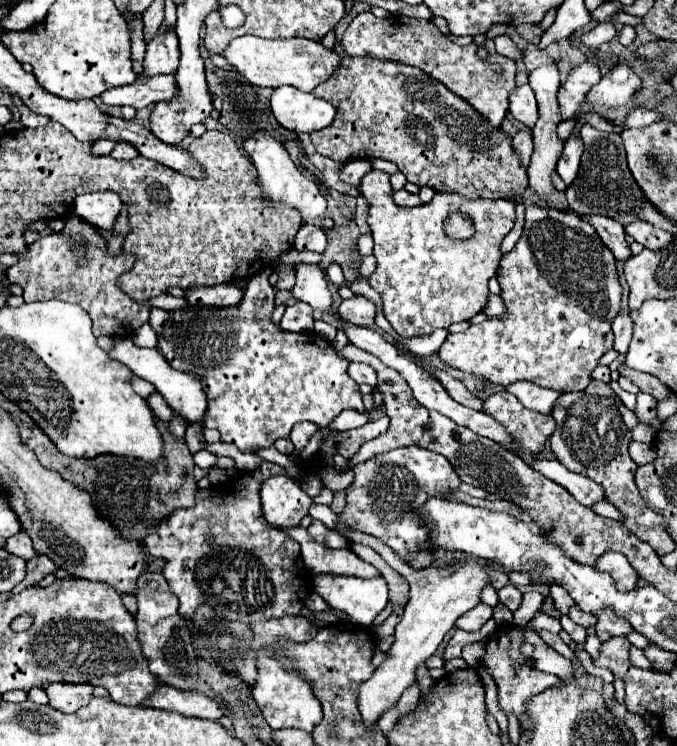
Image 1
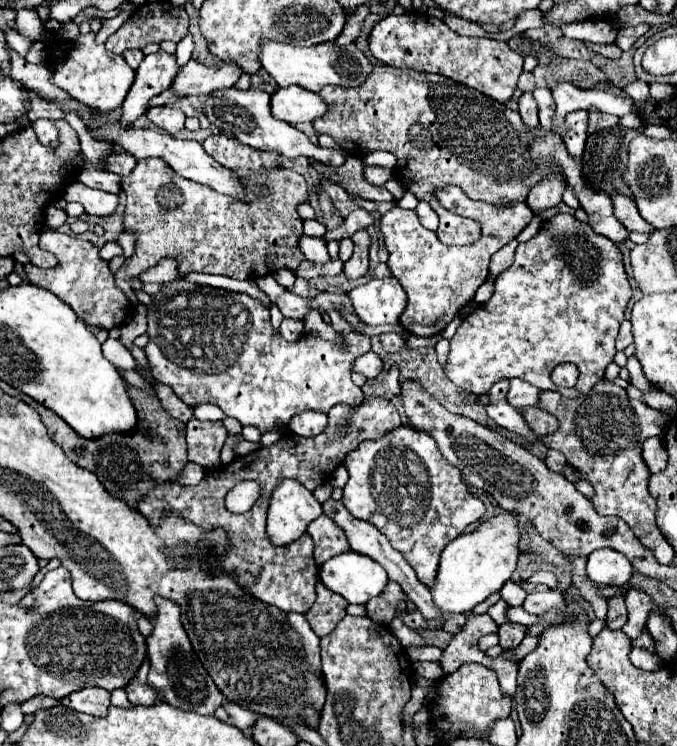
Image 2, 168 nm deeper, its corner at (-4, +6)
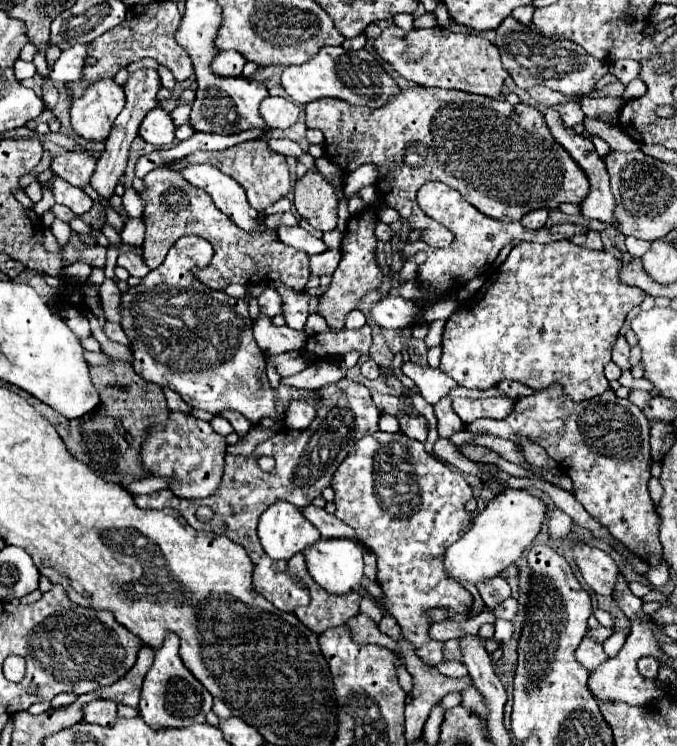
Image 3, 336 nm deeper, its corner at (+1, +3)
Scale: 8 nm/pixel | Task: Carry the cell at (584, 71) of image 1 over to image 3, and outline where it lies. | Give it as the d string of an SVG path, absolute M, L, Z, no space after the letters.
M566 102L566 104L558 104L556 110L560 112L562 120L564 120L564 126L568 130L572 130L576 124L580 124L584 120L584 112L580 108L578 102Z

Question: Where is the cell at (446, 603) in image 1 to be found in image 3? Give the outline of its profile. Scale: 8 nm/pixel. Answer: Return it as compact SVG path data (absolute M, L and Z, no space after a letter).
M504 490L474 518L470 530L466 530L466 534L460 540L446 548L446 574L460 586L464 586L466 582L478 586L480 582L498 576L502 570L514 564L524 552L524 548L536 538L544 514L546 504L540 498L532 496L526 490Z

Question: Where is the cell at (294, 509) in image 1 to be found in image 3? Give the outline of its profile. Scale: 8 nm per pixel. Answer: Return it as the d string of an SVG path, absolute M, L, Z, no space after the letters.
M278 500L260 516L258 538L270 558L288 560L318 542L320 534L298 506Z

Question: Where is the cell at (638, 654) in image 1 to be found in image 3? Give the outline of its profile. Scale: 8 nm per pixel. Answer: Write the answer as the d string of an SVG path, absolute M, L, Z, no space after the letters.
M640 658L638 660L638 670L644 678L654 680L658 676L658 668L660 668L660 664L656 662L656 658Z

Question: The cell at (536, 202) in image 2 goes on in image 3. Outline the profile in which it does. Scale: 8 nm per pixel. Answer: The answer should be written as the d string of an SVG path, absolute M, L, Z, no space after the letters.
M540 208L540 210L532 210L530 214L522 216L522 226L526 228L542 228L546 224L548 218L548 208Z

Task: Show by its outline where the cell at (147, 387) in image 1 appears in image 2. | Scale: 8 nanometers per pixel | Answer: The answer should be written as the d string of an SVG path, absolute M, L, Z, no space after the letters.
M107 339L107 341L101 345L101 351L103 351L105 359L109 359L117 369L125 369L125 371L135 369L135 359L133 359L133 355L129 353L127 347L123 347L123 343L121 343L119 339Z

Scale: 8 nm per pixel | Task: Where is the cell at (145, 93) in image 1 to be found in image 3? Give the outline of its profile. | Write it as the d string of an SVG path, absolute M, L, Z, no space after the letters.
M228 50L228 52L220 52L218 56L214 56L212 72L222 78L236 78L242 74L244 64L246 64L246 60L238 52Z

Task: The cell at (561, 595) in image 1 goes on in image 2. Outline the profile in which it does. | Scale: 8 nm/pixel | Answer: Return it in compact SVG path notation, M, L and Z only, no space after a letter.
M621 595L607 599L609 603L609 613L607 613L607 627L611 629L621 629L627 621L627 607L625 607L625 599Z

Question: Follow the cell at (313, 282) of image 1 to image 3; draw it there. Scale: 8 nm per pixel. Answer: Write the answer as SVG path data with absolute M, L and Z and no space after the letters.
M278 226L278 238L286 244L286 246L292 246L296 250L304 250L306 254L320 254L322 250L326 250L326 244L316 238L314 234L310 234L308 230L296 226L296 228L290 228L290 226Z

